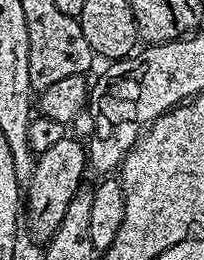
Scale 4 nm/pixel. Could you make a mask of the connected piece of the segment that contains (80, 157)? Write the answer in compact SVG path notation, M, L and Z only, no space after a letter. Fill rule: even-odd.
M64 136L57 144L53 144L46 150L38 154L35 160L35 173L29 179L29 185L26 187L25 194L31 197L31 211L26 211L25 222L31 225L31 230L37 237L42 240L49 240L57 232L57 228L61 224L61 220L65 216L65 208L69 208L69 200L73 200L73 196L79 193L84 185L83 173L89 170L89 154L83 151L83 146L77 139L71 136Z

